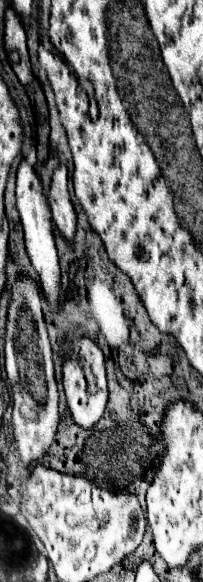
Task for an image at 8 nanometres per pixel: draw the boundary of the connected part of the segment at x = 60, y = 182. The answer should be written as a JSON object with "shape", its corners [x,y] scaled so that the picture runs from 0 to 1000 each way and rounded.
{"shape":[[[296,282],[246,309],[246,326],[236,326],[236,351],[256,361],[256,378],[276,392],[325,405],[355,409],[374,399],[374,364],[345,347],[335,333],[335,292],[315,282]]]}

